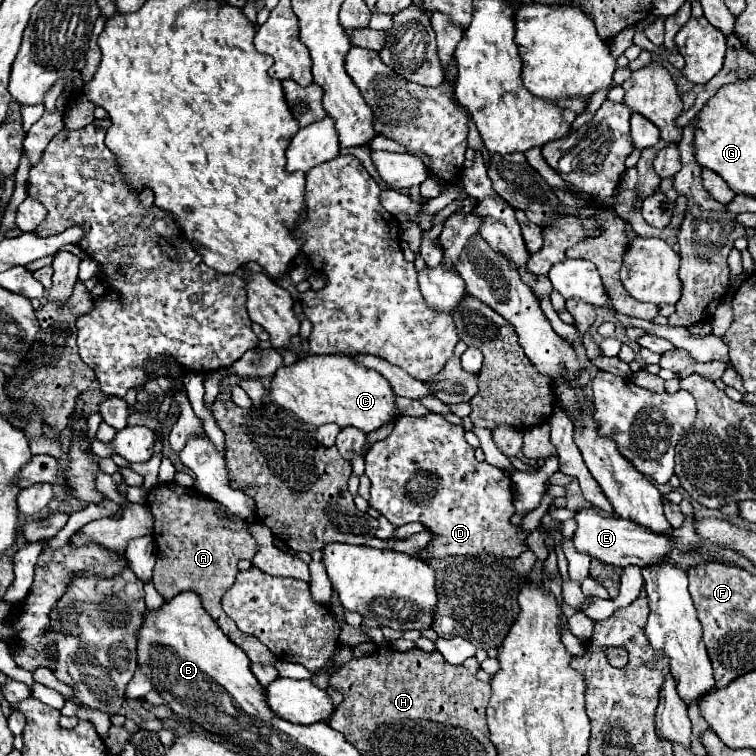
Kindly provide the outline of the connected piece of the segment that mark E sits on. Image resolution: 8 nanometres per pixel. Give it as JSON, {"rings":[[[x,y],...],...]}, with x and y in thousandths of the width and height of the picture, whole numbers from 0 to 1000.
{"rings":[[[902,661],[899,673],[907,684],[902,696],[897,701],[892,701],[889,706],[884,706],[884,712],[873,712],[870,706],[862,706],[860,701],[852,701],[847,696],[839,696],[839,690],[831,690],[825,685],[812,685],[812,683],[802,685],[786,672],[770,672],[759,680],[759,688],[762,688],[762,704],[757,709],[759,725],[767,733],[778,733],[794,743],[820,749],[820,751],[825,751],[831,746],[857,749],[857,743],[868,743],[868,738],[873,738],[873,733],[884,733],[884,728],[892,728],[892,725],[910,728],[910,725],[921,725],[926,720],[926,709],[918,701],[917,669],[910,661]]]}

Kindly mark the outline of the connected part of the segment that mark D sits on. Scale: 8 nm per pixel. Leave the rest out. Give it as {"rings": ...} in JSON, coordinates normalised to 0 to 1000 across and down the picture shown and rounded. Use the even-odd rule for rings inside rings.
{"rings":[[[563,548],[556,553],[529,550],[516,577],[495,585],[484,598],[484,630],[492,638],[489,669],[500,672],[524,696],[561,690],[577,706],[577,714],[566,720],[569,735],[574,738],[598,733],[630,735],[635,730],[683,738],[696,728],[693,714],[698,706],[688,704],[688,698],[675,690],[680,680],[675,630],[651,614],[632,611],[627,606],[627,593],[614,579],[614,571],[616,569],[611,563],[590,558],[582,548]]]}

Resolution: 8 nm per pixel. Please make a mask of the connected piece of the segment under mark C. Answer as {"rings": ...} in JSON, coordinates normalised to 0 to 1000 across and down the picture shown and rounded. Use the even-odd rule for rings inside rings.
{"rings":[[[402,471],[384,484],[365,489],[357,505],[357,529],[413,563],[434,558],[455,563],[471,563],[484,574],[503,566],[529,545],[521,534],[521,519],[513,503],[497,489],[481,487],[466,479],[460,471]]]}

